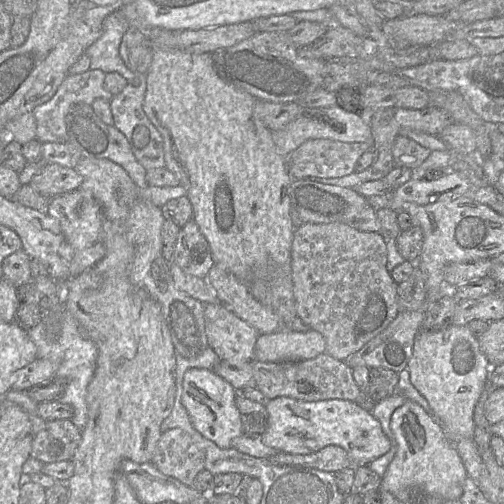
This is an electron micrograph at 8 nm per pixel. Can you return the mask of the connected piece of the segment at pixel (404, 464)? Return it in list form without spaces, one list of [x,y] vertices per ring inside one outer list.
[[[406,399],[392,414],[391,430],[396,438],[397,452],[382,478],[381,489],[402,501],[407,501],[415,490],[441,500],[455,500],[462,495],[468,477],[467,470],[434,416],[428,415],[417,403]]]

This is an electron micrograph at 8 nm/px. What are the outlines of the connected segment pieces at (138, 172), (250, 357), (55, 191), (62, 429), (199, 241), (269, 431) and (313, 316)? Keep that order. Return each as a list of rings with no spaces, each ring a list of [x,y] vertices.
[[[74,104],[65,118],[68,143],[75,148],[82,157],[111,160],[120,165],[138,186],[146,189],[147,170],[135,157],[126,137],[114,125],[105,124],[94,112],[91,104]]]
[[[221,303],[205,304],[205,327],[209,347],[214,350],[221,361],[229,364],[246,364],[255,361],[255,345],[261,334]]]
[[[45,164],[33,177],[30,185],[41,195],[51,199],[79,189],[82,183],[83,177],[74,168]]]
[[[71,420],[49,421],[34,436],[30,457],[44,464],[72,460],[81,440],[81,432]]]
[[[195,219],[188,221],[179,232],[175,262],[187,274],[203,279],[214,265],[210,244]]]
[[[289,397],[269,400],[266,405],[268,423],[261,435],[270,447],[294,455],[310,455],[327,446],[339,446],[346,451],[355,466],[368,465],[386,454],[391,442],[383,433],[380,423],[361,405],[347,400],[332,399],[315,402]]]
[[[304,223],[294,231],[291,272],[297,315],[326,340],[326,353],[345,361],[384,331],[399,313],[398,289],[387,270],[386,240],[377,232],[361,232],[341,223]]]

